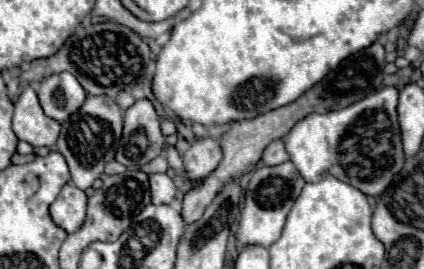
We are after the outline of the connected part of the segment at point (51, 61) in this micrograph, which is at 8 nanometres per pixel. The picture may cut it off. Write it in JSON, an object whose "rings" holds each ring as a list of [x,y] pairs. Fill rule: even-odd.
{"rings":[[[114,21],[96,23],[90,27],[80,27],[76,33],[62,45],[62,49],[46,59],[30,61],[22,73],[16,77],[16,83],[40,83],[52,73],[68,71],[72,73],[80,85],[86,89],[88,95],[108,95],[116,97],[118,91],[132,91],[134,87],[142,85],[150,71],[150,49],[142,41],[140,35],[130,31],[124,25]]]}

